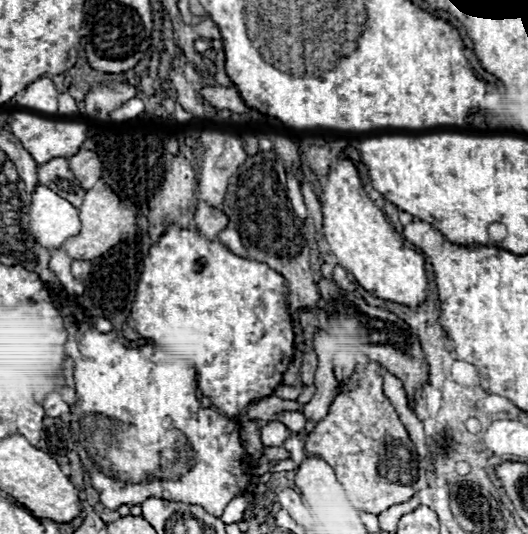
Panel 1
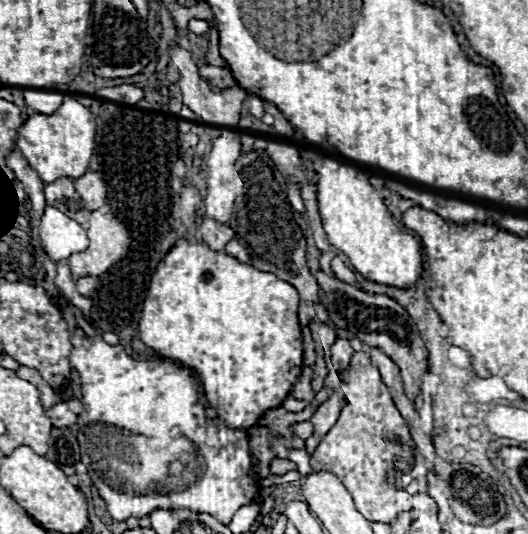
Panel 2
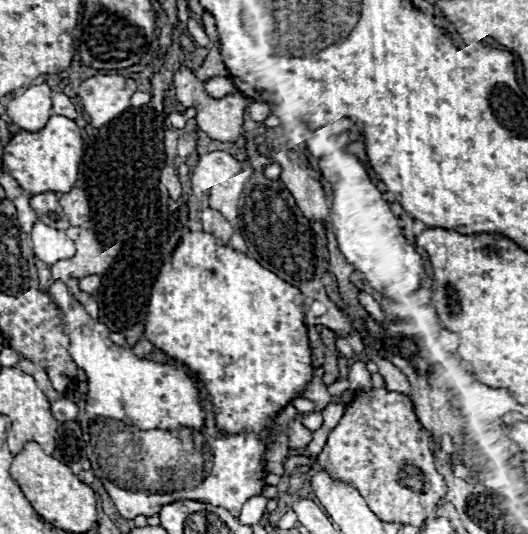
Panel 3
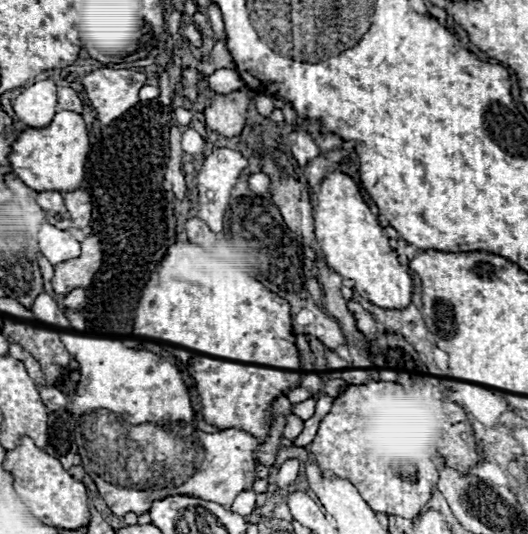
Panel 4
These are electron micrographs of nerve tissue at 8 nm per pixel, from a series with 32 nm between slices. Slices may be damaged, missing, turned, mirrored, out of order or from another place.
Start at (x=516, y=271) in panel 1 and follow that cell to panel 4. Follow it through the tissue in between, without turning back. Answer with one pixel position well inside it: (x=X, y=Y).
(x=515, y=343)

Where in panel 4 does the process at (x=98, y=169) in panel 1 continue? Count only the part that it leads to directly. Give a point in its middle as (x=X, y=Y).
(x=80, y=204)

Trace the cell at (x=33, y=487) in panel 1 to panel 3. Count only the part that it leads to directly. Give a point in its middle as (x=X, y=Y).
(x=64, y=502)

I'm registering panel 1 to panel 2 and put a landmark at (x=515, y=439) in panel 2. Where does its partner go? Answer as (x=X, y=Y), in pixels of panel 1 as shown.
(x=519, y=456)

